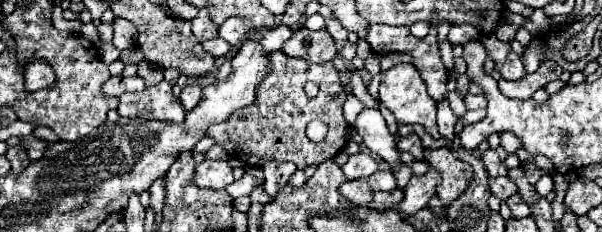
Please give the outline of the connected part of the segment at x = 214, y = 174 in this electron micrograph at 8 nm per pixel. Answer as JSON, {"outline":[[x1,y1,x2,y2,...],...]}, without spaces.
{"outline":[[206,159,204,163,200,163,196,167,194,181,202,189,216,189,216,191,226,189,234,181,232,167,226,161,210,161,210,159]]}

